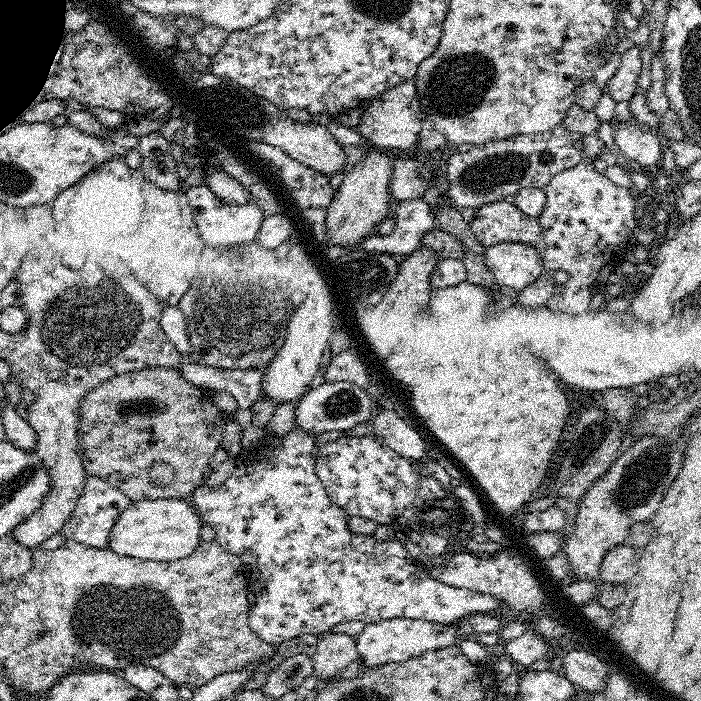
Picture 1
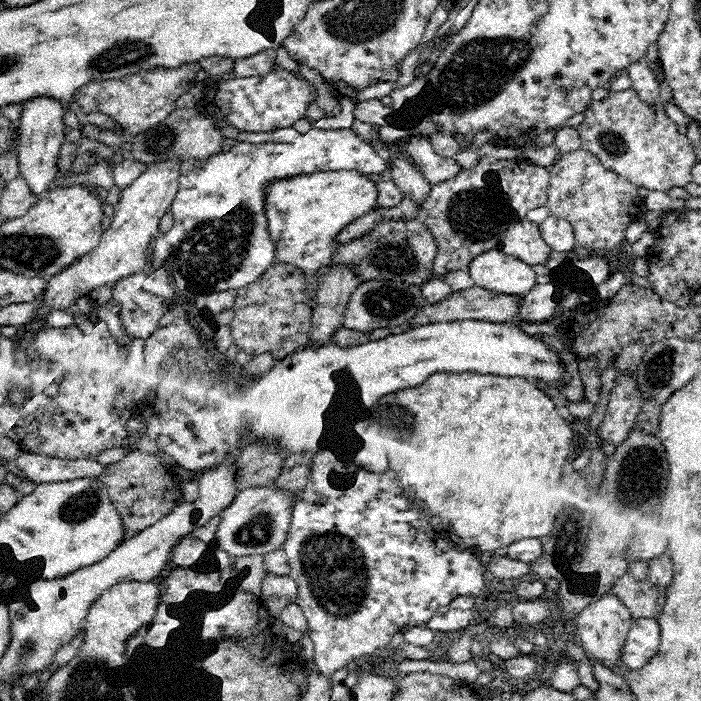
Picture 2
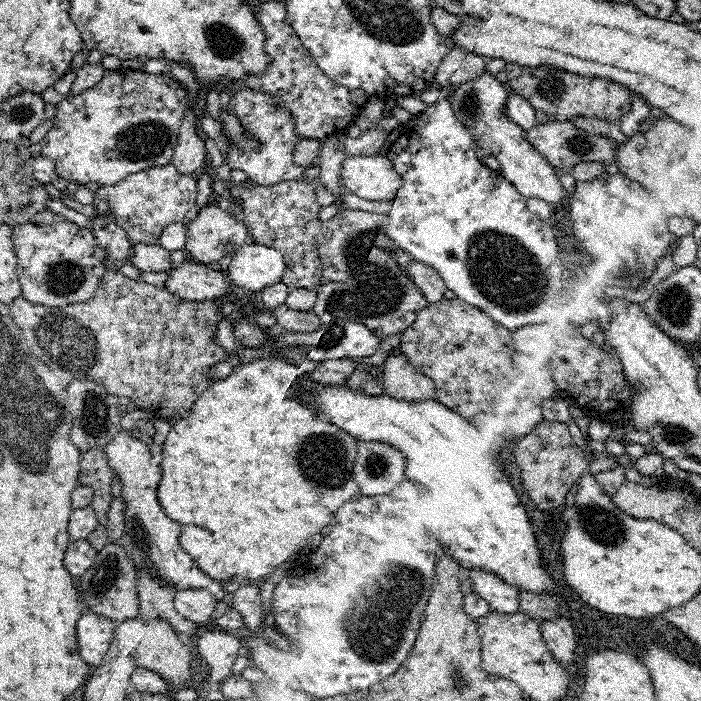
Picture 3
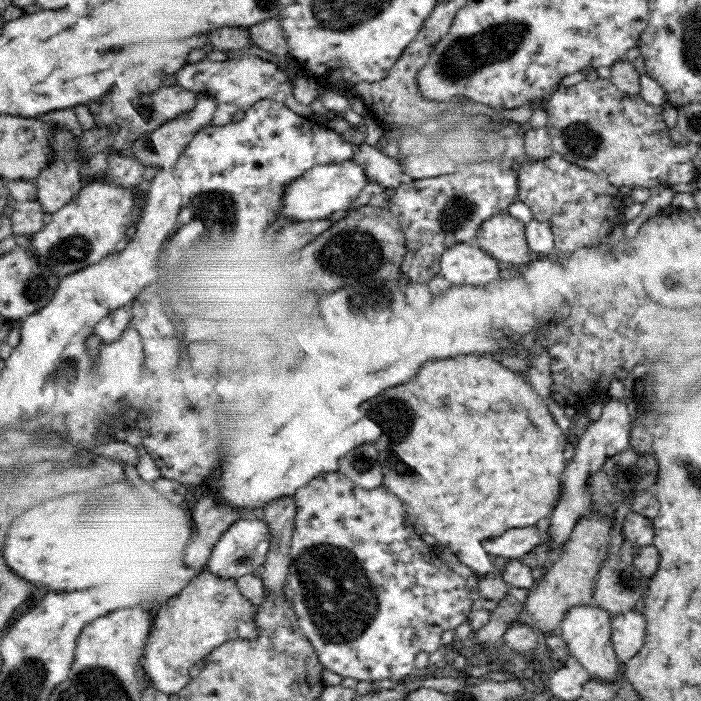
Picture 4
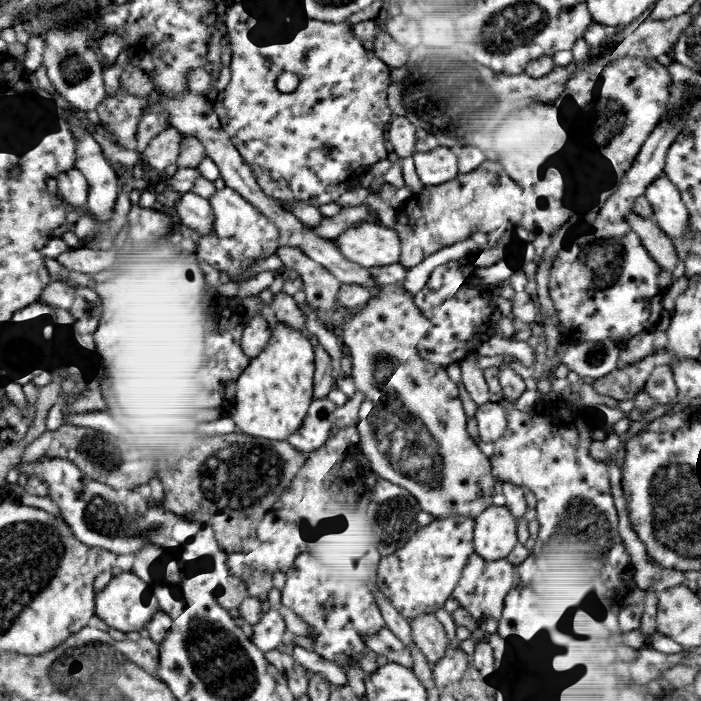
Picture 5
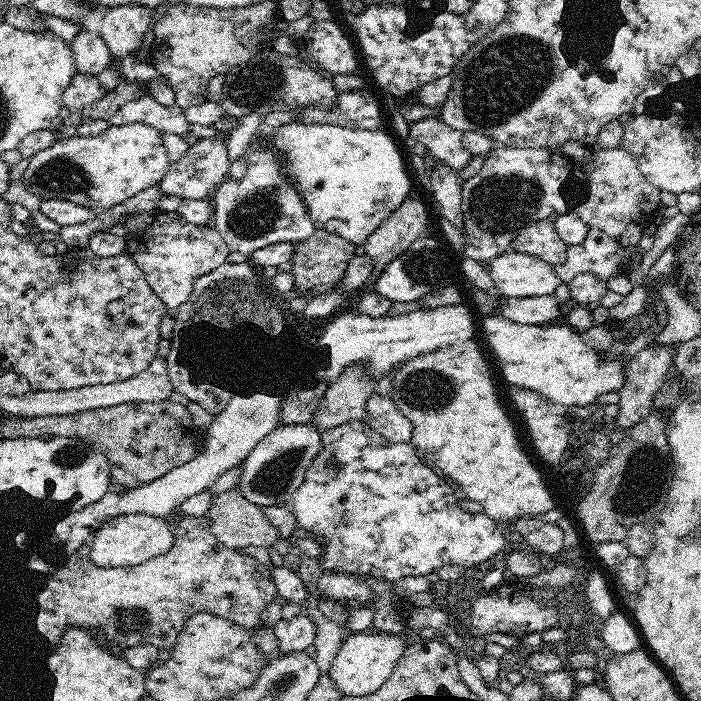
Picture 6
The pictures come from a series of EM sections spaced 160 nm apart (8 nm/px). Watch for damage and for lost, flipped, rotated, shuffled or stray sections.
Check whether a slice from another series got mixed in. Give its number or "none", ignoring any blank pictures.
5

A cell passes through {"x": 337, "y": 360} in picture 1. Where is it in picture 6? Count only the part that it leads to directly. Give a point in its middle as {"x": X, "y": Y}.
{"x": 298, "y": 403}

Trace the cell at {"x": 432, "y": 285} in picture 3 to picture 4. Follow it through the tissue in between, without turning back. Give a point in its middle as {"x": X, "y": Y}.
{"x": 293, "y": 237}

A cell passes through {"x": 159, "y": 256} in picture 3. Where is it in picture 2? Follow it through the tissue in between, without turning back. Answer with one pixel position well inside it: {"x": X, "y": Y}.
{"x": 541, "y": 303}

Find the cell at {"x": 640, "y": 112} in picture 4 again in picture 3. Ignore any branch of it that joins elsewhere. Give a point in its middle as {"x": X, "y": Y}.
{"x": 129, "y": 122}

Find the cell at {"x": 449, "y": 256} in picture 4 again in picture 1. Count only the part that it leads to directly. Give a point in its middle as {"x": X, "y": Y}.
{"x": 515, "y": 265}

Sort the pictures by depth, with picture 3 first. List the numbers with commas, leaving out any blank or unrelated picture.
3, 4, 2, 6, 1

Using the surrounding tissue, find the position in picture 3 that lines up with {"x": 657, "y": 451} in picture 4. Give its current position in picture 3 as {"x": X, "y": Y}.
{"x": 72, "y": 450}

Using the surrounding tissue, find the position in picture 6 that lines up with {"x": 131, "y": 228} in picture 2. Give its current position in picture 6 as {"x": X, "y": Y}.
{"x": 200, "y": 158}

